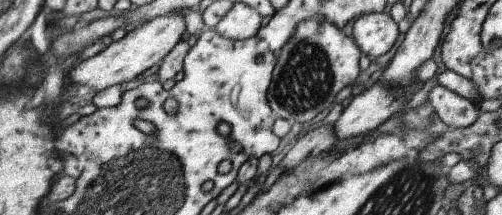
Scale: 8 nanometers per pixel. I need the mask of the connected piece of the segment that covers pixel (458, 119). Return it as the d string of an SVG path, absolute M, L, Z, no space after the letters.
M442 85L432 88L428 95L428 103L436 116L452 129L469 127L480 114L476 103L458 96Z

